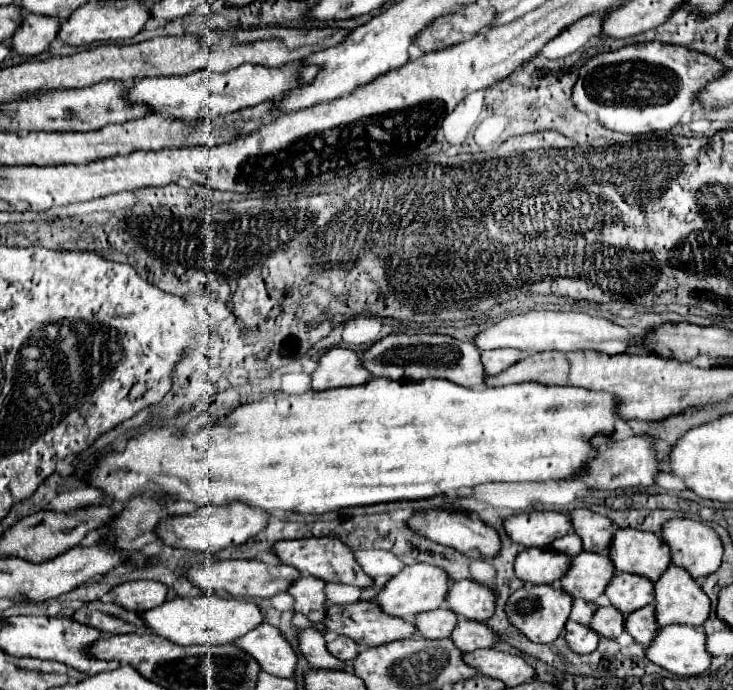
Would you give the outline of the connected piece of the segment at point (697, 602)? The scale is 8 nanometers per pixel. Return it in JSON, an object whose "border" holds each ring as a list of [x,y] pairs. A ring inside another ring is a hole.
{"border":[[[671,565],[655,583],[655,613],[661,627],[671,623],[701,627],[711,613],[711,599],[687,571]]]}

